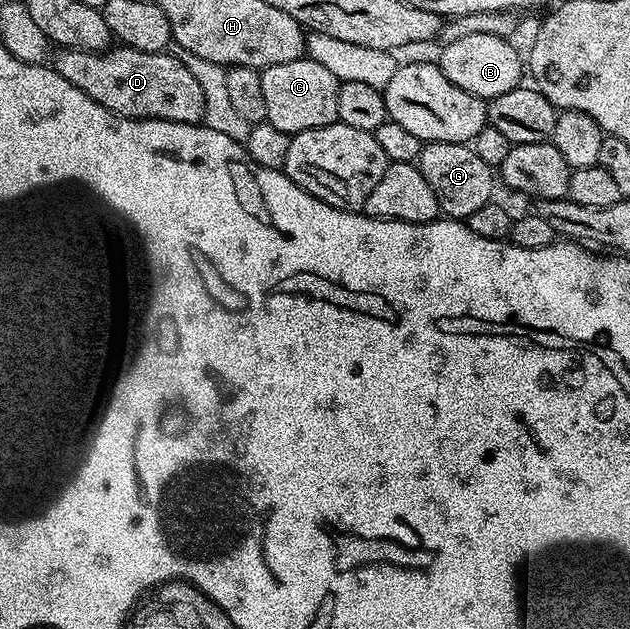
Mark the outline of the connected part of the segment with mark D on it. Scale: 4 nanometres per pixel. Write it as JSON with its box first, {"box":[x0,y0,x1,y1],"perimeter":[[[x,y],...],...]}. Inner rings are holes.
{"box":[53,44,205,124],"perimeter":[[[122,44],[116,45],[114,48],[108,48],[100,53],[80,49],[60,49],[60,53],[56,56],[55,62],[53,58],[53,68],[61,76],[65,76],[65,80],[69,80],[69,84],[73,84],[77,88],[81,88],[81,92],[85,92],[85,96],[89,96],[93,100],[97,100],[97,104],[101,104],[109,112],[120,114],[122,118],[160,118],[161,120],[173,120],[181,124],[193,124],[194,122],[202,123],[205,116],[205,96],[201,93],[201,84],[197,84],[197,76],[193,76],[193,72],[189,72],[189,68],[185,68],[185,64],[181,64],[178,56],[171,52],[161,54],[146,54],[145,52],[137,52],[133,48]]]}

